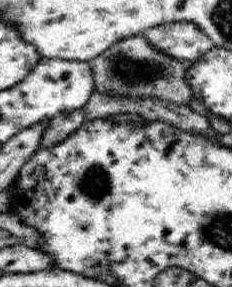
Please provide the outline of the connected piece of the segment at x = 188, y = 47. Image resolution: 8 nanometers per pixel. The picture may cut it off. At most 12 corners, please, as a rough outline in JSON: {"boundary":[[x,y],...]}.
{"boundary":[[192,23],[142,36],[159,51],[192,63],[214,46]]}

